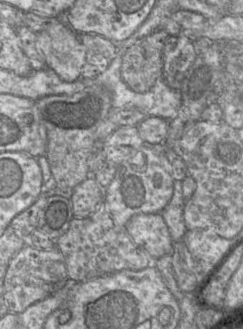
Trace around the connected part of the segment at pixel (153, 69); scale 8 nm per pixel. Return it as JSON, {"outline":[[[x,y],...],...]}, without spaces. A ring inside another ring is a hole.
{"outline":[[[159,28],[127,49],[122,59],[121,78],[130,89],[145,93],[162,78],[162,53],[168,36]]]}

